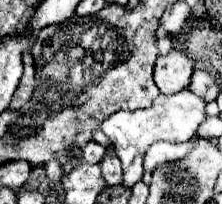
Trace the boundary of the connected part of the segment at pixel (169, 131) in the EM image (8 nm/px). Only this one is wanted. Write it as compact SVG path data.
M189 88L177 92L177 94L171 94L171 96L165 96L165 94L159 94L155 98L155 102L151 104L151 108L147 110L119 110L115 112L113 116L109 116L103 124L101 124L101 130L111 138L113 146L115 146L115 152L123 164L123 184L129 188L133 186L137 180L141 180L141 170L143 170L143 156L145 156L145 150L159 142L159 140L165 140L165 142L187 142L195 136L199 124L203 122L205 118L205 100L199 98L197 94L193 94Z

